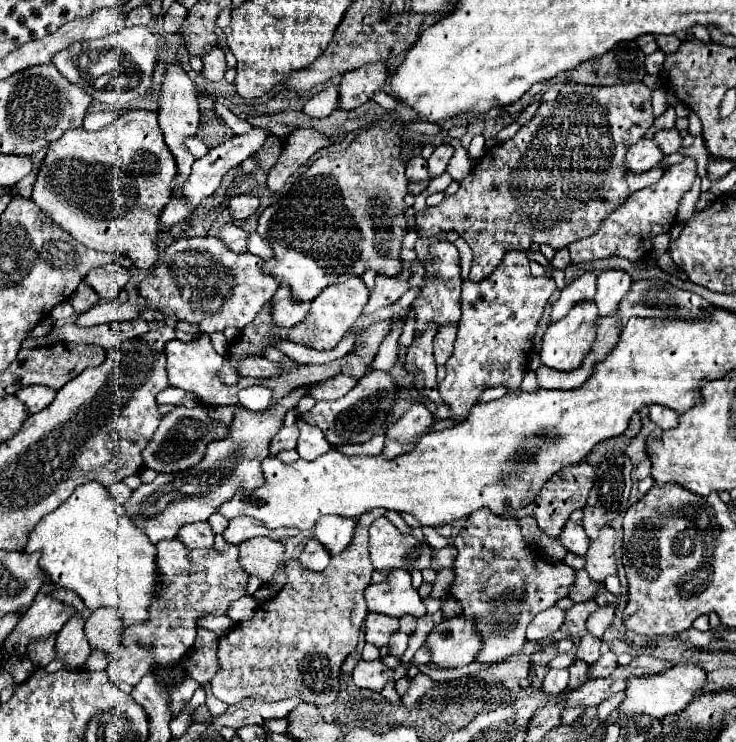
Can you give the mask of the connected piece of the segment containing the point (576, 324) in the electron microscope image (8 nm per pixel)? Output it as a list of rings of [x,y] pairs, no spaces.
[[[579,303],[575,305],[563,319],[551,323],[551,327],[547,329],[545,337],[543,337],[543,349],[541,349],[541,363],[557,369],[557,371],[573,371],[577,367],[581,367],[583,357],[589,353],[591,349],[591,341],[595,335],[595,319],[599,317],[595,303]]]

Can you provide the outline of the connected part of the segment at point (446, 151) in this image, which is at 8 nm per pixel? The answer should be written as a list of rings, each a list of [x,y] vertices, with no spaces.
[[[439,145],[433,155],[429,157],[429,175],[437,177],[441,173],[445,173],[445,167],[449,163],[449,159],[453,157],[453,147],[449,145]]]

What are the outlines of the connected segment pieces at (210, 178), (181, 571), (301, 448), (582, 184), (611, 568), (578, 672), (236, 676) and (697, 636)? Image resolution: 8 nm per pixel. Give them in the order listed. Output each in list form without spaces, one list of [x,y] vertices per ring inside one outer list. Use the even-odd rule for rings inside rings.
[[[253,127],[251,131],[247,131],[247,133],[243,133],[243,135],[233,135],[233,137],[231,137],[229,141],[225,141],[223,145],[213,147],[213,149],[209,151],[209,155],[205,155],[203,159],[197,159],[197,161],[193,163],[193,171],[191,171],[191,175],[189,175],[189,181],[185,183],[183,195],[171,197],[169,205],[163,209],[163,215],[161,215],[161,231],[163,231],[163,229],[169,229],[169,225],[175,225],[177,221],[183,221],[203,199],[211,197],[211,195],[215,193],[215,189],[219,187],[221,177],[223,177],[229,169],[233,169],[233,167],[237,167],[239,163],[243,163],[249,155],[253,155],[255,151],[259,151],[259,149],[265,145],[265,139],[267,139],[269,135],[271,135],[271,133],[269,133],[267,129]]]
[[[177,537],[175,539],[167,539],[161,541],[157,545],[157,563],[159,563],[159,597],[157,597],[157,605],[153,605],[153,609],[149,611],[151,619],[147,621],[147,625],[133,625],[133,629],[127,629],[125,639],[123,639],[123,647],[121,647],[121,683],[129,683],[135,685],[141,681],[141,677],[145,673],[153,671],[153,665],[171,665],[173,661],[179,661],[195,643],[195,633],[197,633],[197,625],[195,619],[207,613],[215,613],[215,615],[223,615],[227,613],[229,605],[243,597],[247,593],[247,579],[249,573],[245,573],[237,561],[239,549],[237,545],[227,545],[227,549],[223,553],[215,551],[213,547],[209,549],[187,549]],[[145,645],[151,645],[151,649],[145,649]]]
[[[297,421],[295,425],[299,427],[299,433],[301,433],[299,445],[297,445],[297,453],[299,453],[301,459],[313,461],[315,457],[319,457],[321,453],[331,449],[331,445],[325,441],[325,435],[321,433],[321,429],[317,429],[317,427],[309,425],[309,423],[301,425],[301,421]]]
[[[641,81],[607,87],[567,83],[559,97],[555,101],[541,103],[535,117],[509,141],[487,149],[473,165],[471,173],[459,183],[457,193],[445,197],[437,207],[425,207],[425,211],[415,213],[415,231],[419,237],[455,231],[461,239],[465,239],[473,251],[469,271],[469,281],[473,283],[491,277],[497,265],[501,265],[503,255],[511,249],[529,251],[531,243],[543,241],[543,245],[557,251],[573,241],[591,237],[621,203],[625,203],[635,191],[659,181],[668,168],[656,165],[647,173],[631,173],[625,167],[627,149],[645,135],[645,131],[653,125],[653,119],[651,89]]]
[[[611,527],[601,529],[601,537],[597,541],[591,541],[589,553],[585,555],[585,559],[587,559],[585,571],[597,583],[605,583],[605,579],[609,575],[615,575],[617,573],[615,539],[617,539],[615,529],[611,529]]]
[[[575,661],[571,667],[569,667],[569,673],[571,673],[571,683],[569,683],[569,689],[577,689],[585,683],[585,675],[587,675],[587,663],[583,661]]]
[[[373,509],[357,519],[353,545],[333,557],[325,571],[305,573],[305,569],[297,569],[297,561],[289,561],[287,585],[271,601],[259,605],[251,619],[235,625],[219,639],[219,671],[211,679],[211,693],[219,701],[235,705],[243,699],[301,697],[325,707],[337,699],[341,665],[355,651],[367,615],[363,591],[375,571],[369,559],[367,529],[377,517],[383,517],[383,509]]]
[[[693,627],[687,631],[687,641],[691,641],[695,647],[707,647],[709,643],[713,643],[713,641],[717,641],[717,639],[719,639],[719,637],[715,637],[713,631],[701,633],[701,631],[693,629]]]

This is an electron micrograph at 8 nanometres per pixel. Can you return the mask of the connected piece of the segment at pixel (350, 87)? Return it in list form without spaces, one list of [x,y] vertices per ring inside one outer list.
[[[373,63],[363,65],[361,69],[355,69],[353,73],[345,73],[339,83],[339,109],[351,111],[359,105],[367,103],[371,95],[379,89],[383,89],[383,83],[387,79],[385,63]]]

